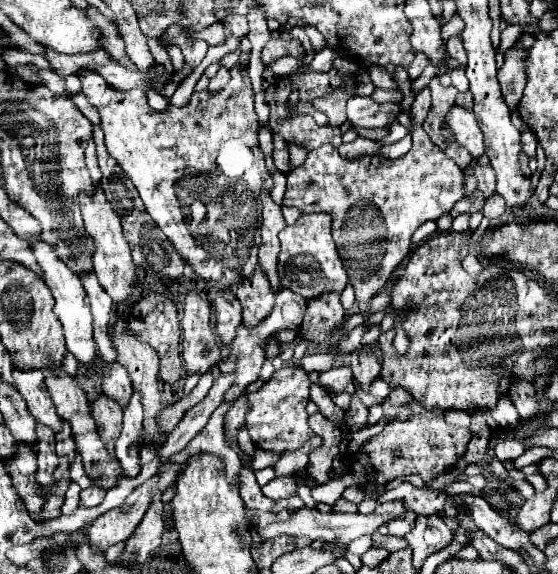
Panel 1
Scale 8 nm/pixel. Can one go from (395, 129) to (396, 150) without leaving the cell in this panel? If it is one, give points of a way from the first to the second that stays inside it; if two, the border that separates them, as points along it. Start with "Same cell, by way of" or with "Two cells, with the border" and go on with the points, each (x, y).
Two cells, with the border (385, 145), (392, 145), (403, 139), (409, 133)

